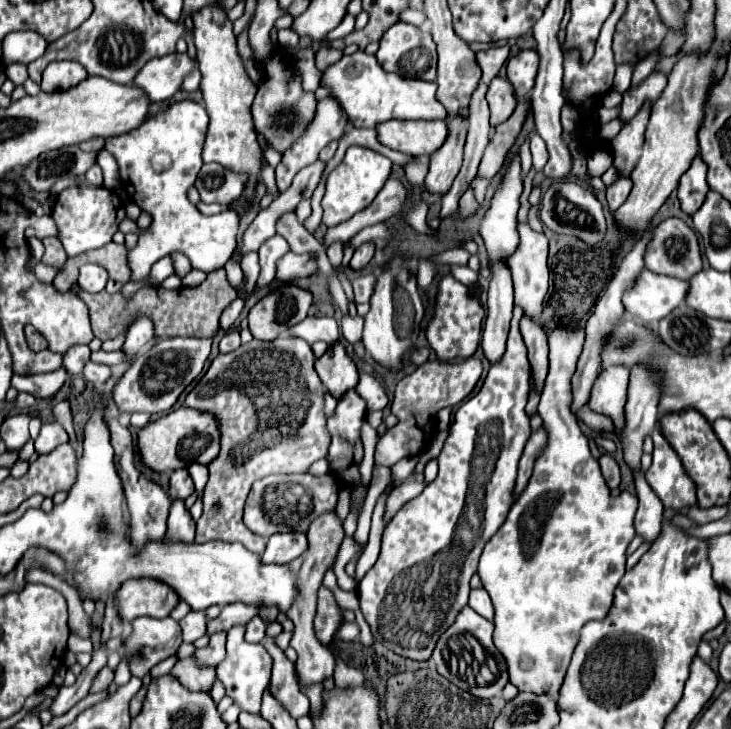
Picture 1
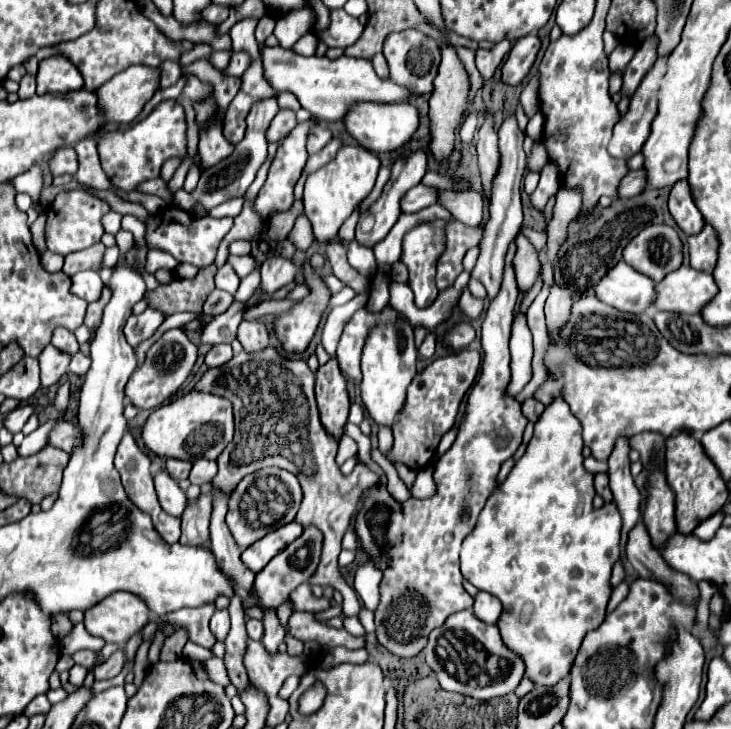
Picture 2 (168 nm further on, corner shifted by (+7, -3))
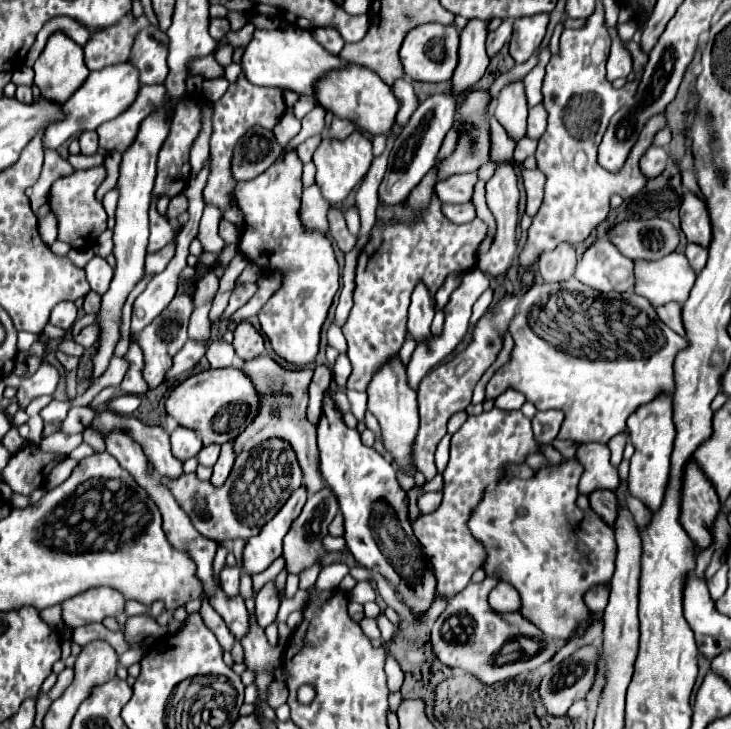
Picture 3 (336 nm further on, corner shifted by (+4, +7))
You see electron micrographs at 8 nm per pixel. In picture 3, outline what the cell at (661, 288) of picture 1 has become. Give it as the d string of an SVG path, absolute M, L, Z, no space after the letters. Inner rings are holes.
M597 240L581 252L573 276L599 292L633 292L635 284L633 260L621 256L607 240Z

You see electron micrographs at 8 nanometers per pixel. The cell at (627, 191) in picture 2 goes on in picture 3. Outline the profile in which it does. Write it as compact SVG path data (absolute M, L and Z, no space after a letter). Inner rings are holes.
M651 146L645 152L643 160L641 160L641 168L643 168L643 172L647 172L647 176L655 178L655 176L659 176L665 170L667 162L669 162L669 152L665 148Z

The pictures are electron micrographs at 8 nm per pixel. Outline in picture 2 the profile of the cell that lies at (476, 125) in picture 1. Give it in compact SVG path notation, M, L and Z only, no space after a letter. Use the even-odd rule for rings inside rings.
M432 220L426 224L420 224L416 228L412 228L402 242L402 262L408 266L410 270L410 288L424 288L424 290L414 290L414 302L418 308L426 308L430 306L436 296L438 296L438 288L434 282L436 276L436 264L438 258L442 256L444 248L446 248L446 220Z

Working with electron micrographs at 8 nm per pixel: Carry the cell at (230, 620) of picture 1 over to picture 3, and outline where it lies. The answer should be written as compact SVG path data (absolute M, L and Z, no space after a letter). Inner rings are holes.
M323 484L323 488L319 492L315 492L307 498L301 514L293 520L293 524L285 536L285 542L283 542L285 566L289 572L299 574L303 568L309 568L311 564L315 564L315 560L319 560L325 554L321 542L327 536L327 526L331 524L331 520L335 518L337 512L339 512L339 502L327 484Z

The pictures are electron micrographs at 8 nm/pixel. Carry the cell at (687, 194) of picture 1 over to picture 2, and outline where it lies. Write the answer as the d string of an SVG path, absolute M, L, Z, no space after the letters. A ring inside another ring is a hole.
M680 180L680 182L676 182L672 186L668 206L670 206L670 214L674 216L676 224L688 236L702 230L704 218L702 218L702 212L694 204L694 198L692 198L692 192L690 192L690 186L688 186L688 180Z

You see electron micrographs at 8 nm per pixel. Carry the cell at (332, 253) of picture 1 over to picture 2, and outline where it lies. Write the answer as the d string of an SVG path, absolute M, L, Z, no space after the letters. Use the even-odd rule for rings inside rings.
M342 146L332 162L316 170L306 178L304 184L304 212L312 222L314 236L318 242L328 244L336 238L344 220L356 210L356 206L372 192L380 160L376 154L362 146Z

